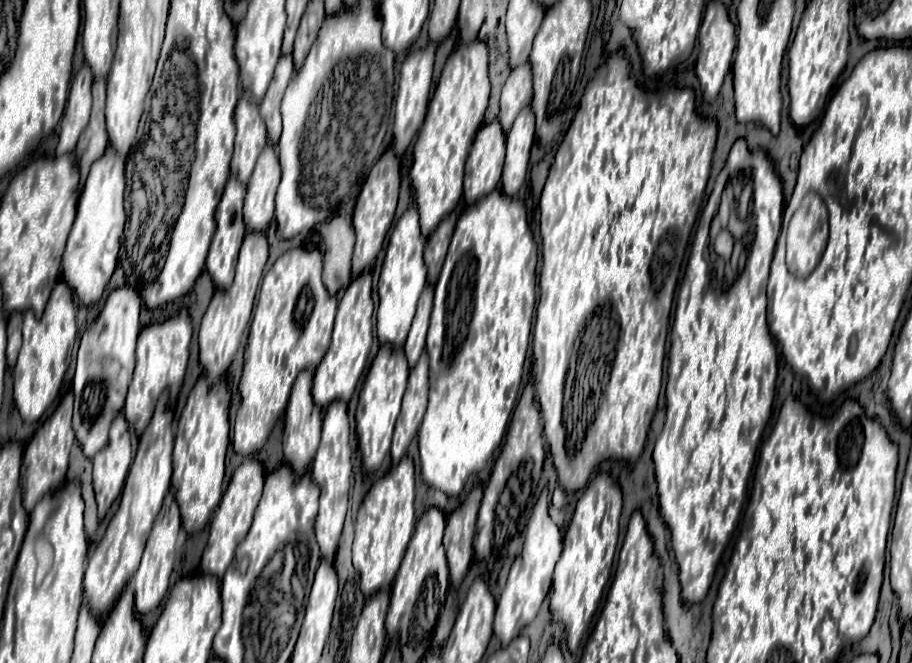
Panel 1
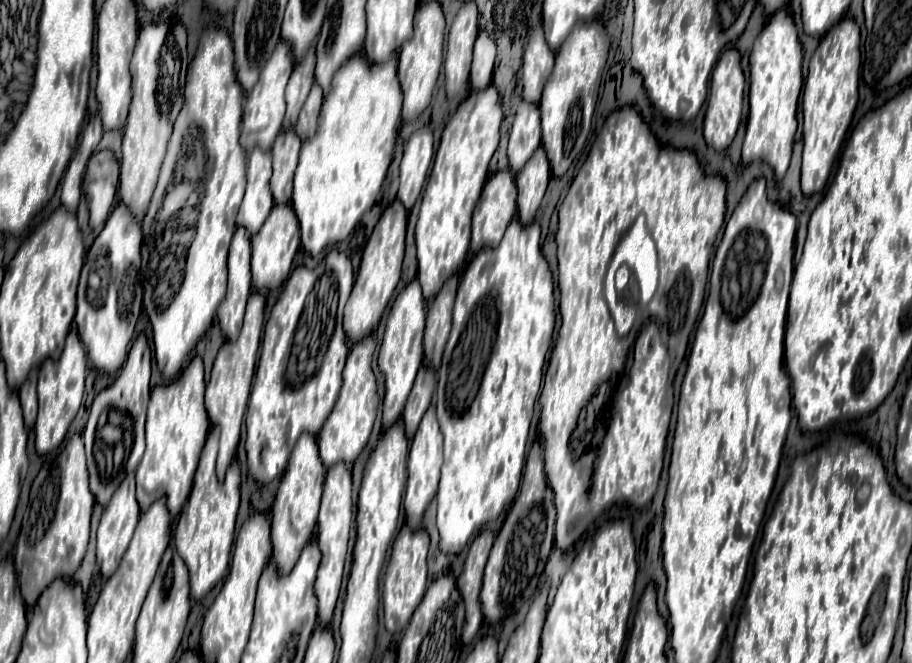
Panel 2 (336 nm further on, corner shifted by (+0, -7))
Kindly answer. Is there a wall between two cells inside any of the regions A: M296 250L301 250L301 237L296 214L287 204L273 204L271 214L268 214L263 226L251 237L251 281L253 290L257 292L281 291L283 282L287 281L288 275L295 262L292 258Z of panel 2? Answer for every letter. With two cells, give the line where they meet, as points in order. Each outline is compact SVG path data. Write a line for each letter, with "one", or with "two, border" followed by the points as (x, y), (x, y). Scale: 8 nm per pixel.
A: one

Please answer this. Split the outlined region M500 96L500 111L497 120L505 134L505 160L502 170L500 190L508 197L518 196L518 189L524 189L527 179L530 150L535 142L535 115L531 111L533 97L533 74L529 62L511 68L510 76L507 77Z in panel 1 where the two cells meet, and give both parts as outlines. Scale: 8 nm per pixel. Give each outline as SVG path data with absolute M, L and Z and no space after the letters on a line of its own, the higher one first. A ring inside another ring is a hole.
M529 62L511 68L500 96L500 111L497 120L507 134L518 113L526 105L530 105L533 97L533 74Z
M531 106L521 108L518 116L505 134L505 160L500 190L508 197L518 196L518 189L524 189L527 179L530 150L535 142L535 115Z

